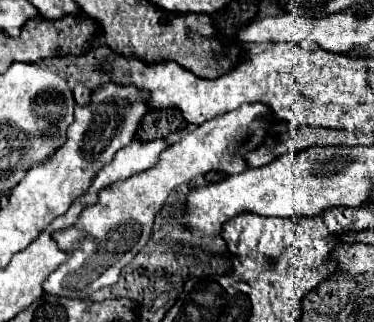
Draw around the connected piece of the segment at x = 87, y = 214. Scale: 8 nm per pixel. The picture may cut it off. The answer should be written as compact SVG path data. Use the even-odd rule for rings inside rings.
M253 103L253 105L243 105L227 115L221 115L219 119L211 119L203 125L199 125L193 133L185 135L181 141L169 145L161 155L155 167L137 173L133 177L129 177L123 183L115 183L113 187L107 187L105 191L99 193L99 199L95 203L95 207L87 207L83 209L83 213L79 215L79 221L73 227L67 227L63 231L59 231L55 235L57 245L67 251L71 257L67 263L63 263L59 267L59 271L53 271L47 281L45 281L45 291L51 295L59 295L59 297L77 297L77 299L85 299L91 293L99 291L101 287L109 287L119 279L119 271L137 255L137 251L141 251L147 243L147 239L151 237L151 227L153 227L153 219L157 215L157 211L163 207L167 195L179 187L181 183L189 183L191 179L195 179L197 175L205 175L209 171L225 171L229 175L233 173L241 173L247 169L247 159L245 153L247 151L255 151L269 129L269 119L267 115L271 113L271 109L263 103ZM87 235L93 235L95 241L87 241Z

